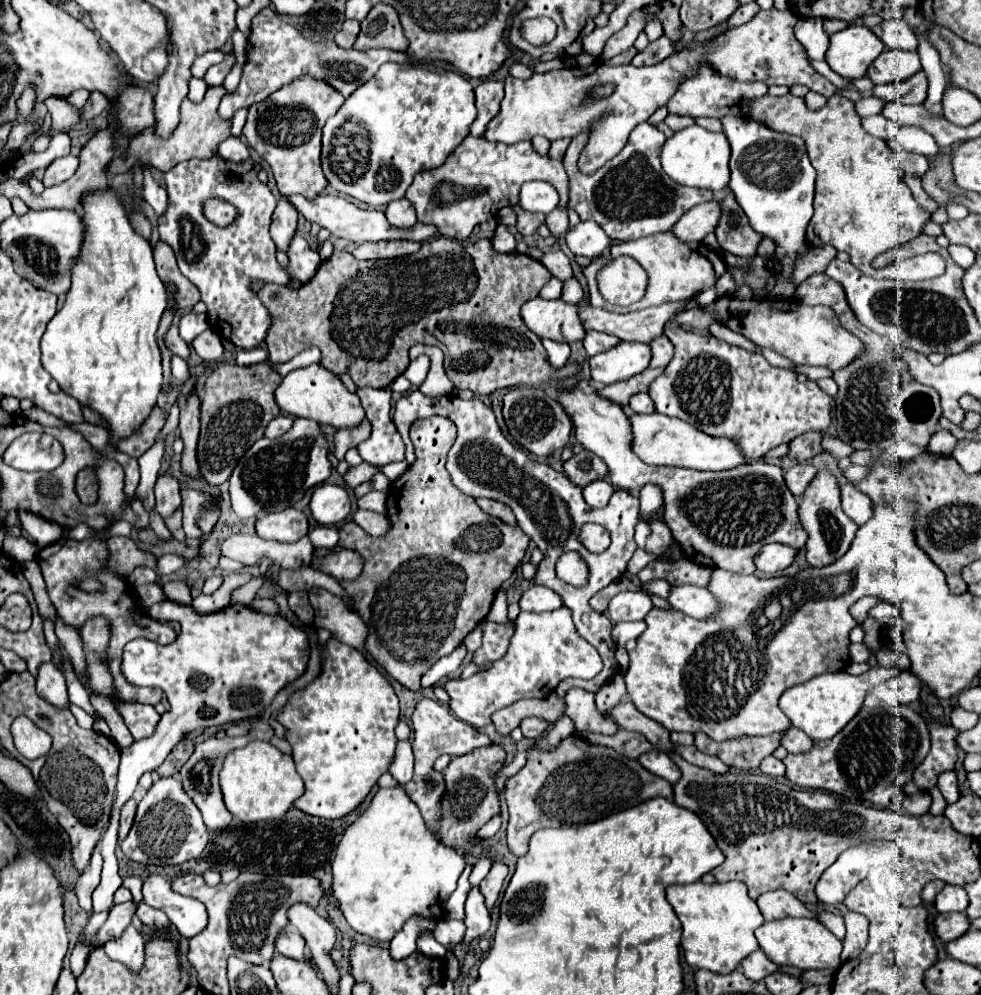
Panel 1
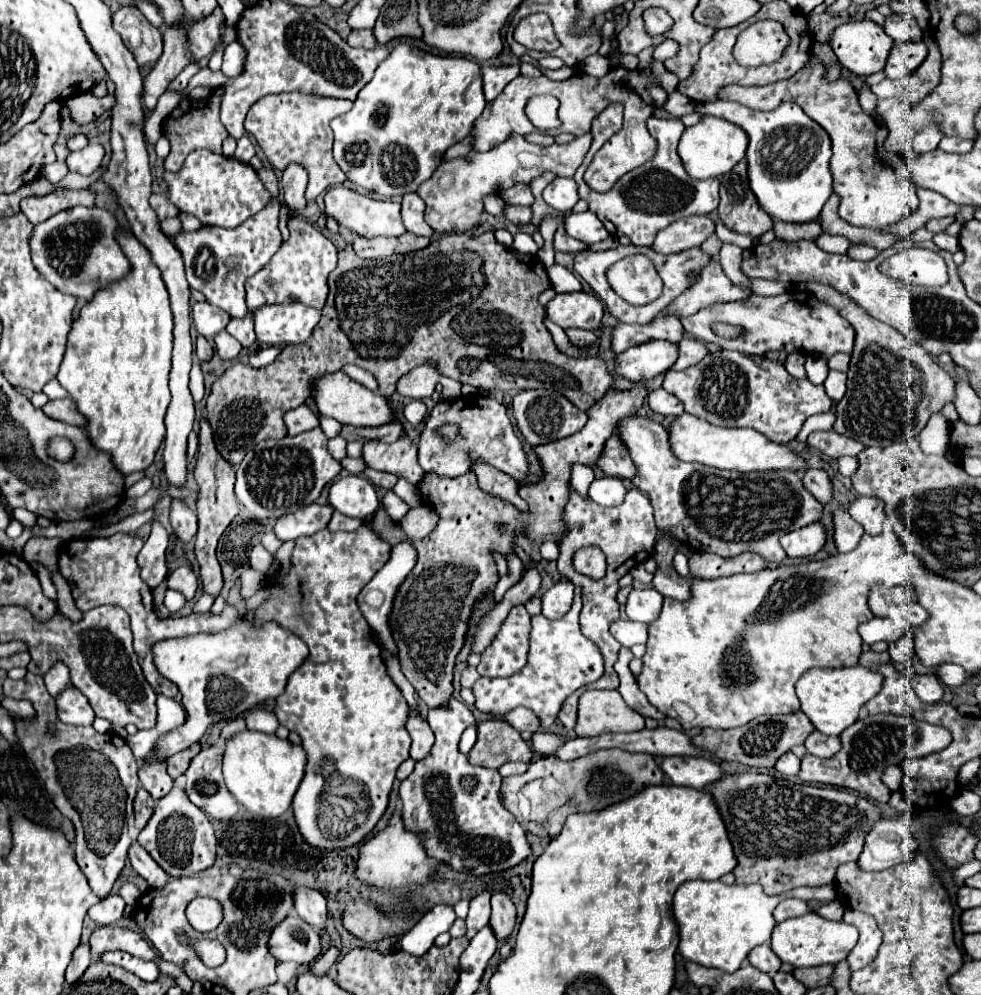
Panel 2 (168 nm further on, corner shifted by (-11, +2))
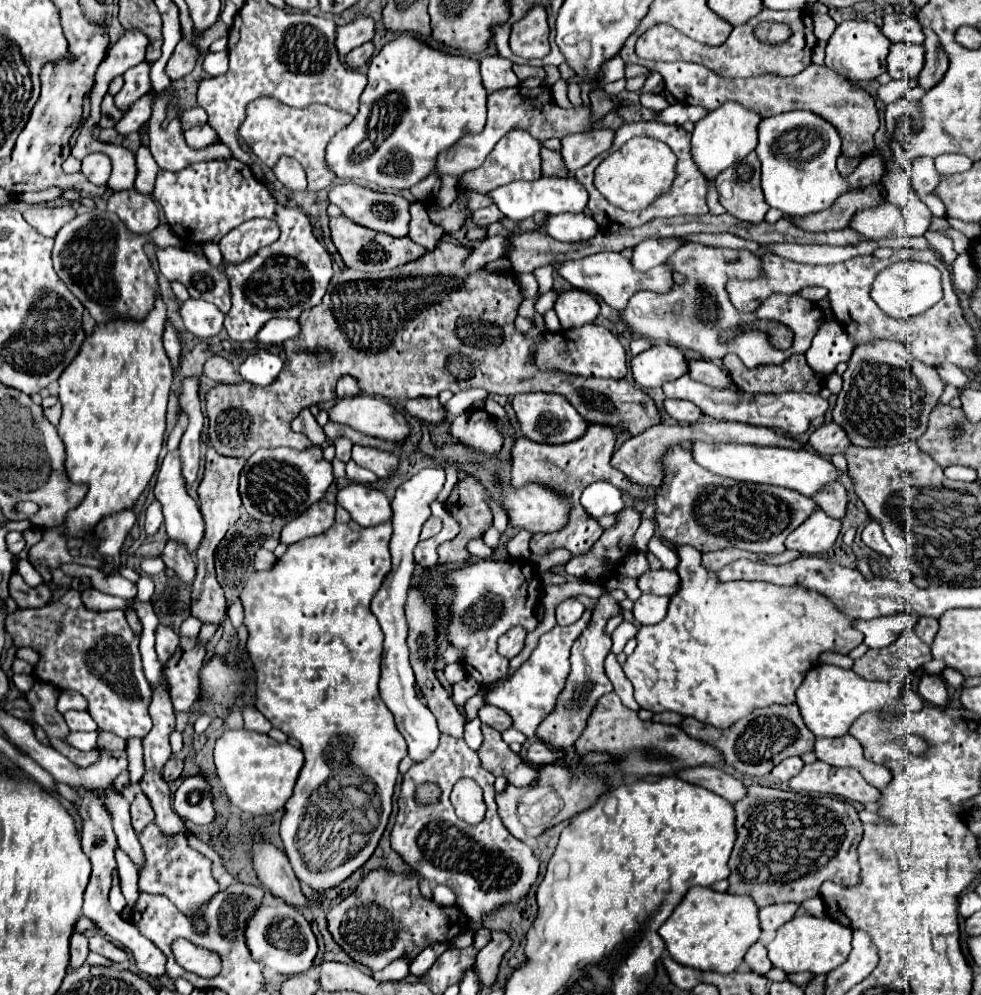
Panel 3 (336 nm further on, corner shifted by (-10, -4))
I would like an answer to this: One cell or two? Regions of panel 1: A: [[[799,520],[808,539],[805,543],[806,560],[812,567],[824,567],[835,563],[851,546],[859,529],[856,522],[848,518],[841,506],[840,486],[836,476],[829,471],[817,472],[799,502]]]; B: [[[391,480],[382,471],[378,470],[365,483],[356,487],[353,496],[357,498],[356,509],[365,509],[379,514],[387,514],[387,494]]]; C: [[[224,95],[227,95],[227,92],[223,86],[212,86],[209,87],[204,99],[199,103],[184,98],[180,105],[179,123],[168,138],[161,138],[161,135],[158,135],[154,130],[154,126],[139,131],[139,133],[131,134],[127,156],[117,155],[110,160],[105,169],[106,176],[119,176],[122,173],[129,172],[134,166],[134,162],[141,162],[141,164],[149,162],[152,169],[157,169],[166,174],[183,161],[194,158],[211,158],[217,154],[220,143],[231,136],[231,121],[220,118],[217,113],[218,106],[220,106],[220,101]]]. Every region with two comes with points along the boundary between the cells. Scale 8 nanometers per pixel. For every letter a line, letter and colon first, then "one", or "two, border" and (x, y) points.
A: one
B: two, border (386, 494), (375, 489), (357, 498)
C: one

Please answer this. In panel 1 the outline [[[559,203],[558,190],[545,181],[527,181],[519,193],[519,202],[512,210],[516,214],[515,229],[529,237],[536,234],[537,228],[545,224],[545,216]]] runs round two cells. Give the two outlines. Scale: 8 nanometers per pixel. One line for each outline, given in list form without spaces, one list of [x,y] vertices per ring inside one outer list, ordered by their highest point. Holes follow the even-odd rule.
[[[527,181],[521,188],[518,203],[525,211],[546,216],[558,206],[558,190],[545,181]]]
[[[519,203],[512,207],[512,210],[517,218],[514,227],[525,238],[536,234],[537,228],[541,224],[545,224],[545,215],[525,211]]]

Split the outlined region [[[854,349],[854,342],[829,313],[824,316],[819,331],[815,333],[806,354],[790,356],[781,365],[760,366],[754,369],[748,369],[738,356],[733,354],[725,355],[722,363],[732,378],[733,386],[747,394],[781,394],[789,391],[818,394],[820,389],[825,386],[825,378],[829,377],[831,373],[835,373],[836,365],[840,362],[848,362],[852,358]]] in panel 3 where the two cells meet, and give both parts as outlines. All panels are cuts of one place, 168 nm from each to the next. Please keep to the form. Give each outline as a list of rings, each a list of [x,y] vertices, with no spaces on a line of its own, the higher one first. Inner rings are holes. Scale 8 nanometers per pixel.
[[[829,313],[824,316],[805,356],[811,369],[827,378],[831,373],[835,373],[836,365],[842,361],[848,362],[852,358],[854,349],[854,342]]]
[[[733,354],[725,355],[722,363],[732,378],[733,386],[747,394],[781,394],[789,391],[818,394],[820,389],[825,386],[825,377],[818,375],[811,369],[805,354],[790,356],[781,365],[760,366],[754,369],[748,369],[738,356]]]

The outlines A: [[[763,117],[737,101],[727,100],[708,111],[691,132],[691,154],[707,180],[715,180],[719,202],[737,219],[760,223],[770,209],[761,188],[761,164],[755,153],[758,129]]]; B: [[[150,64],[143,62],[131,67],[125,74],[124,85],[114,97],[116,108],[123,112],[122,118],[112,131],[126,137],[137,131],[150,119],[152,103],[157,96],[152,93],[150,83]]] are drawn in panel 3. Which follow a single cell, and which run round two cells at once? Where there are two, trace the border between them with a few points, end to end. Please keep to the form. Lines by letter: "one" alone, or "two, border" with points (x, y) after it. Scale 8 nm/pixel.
A: two, border (754, 152), (751, 151), (743, 158), (724, 168), (715, 177), (715, 180)
B: two, border (151, 92), (148, 91), (142, 95), (123, 112)

